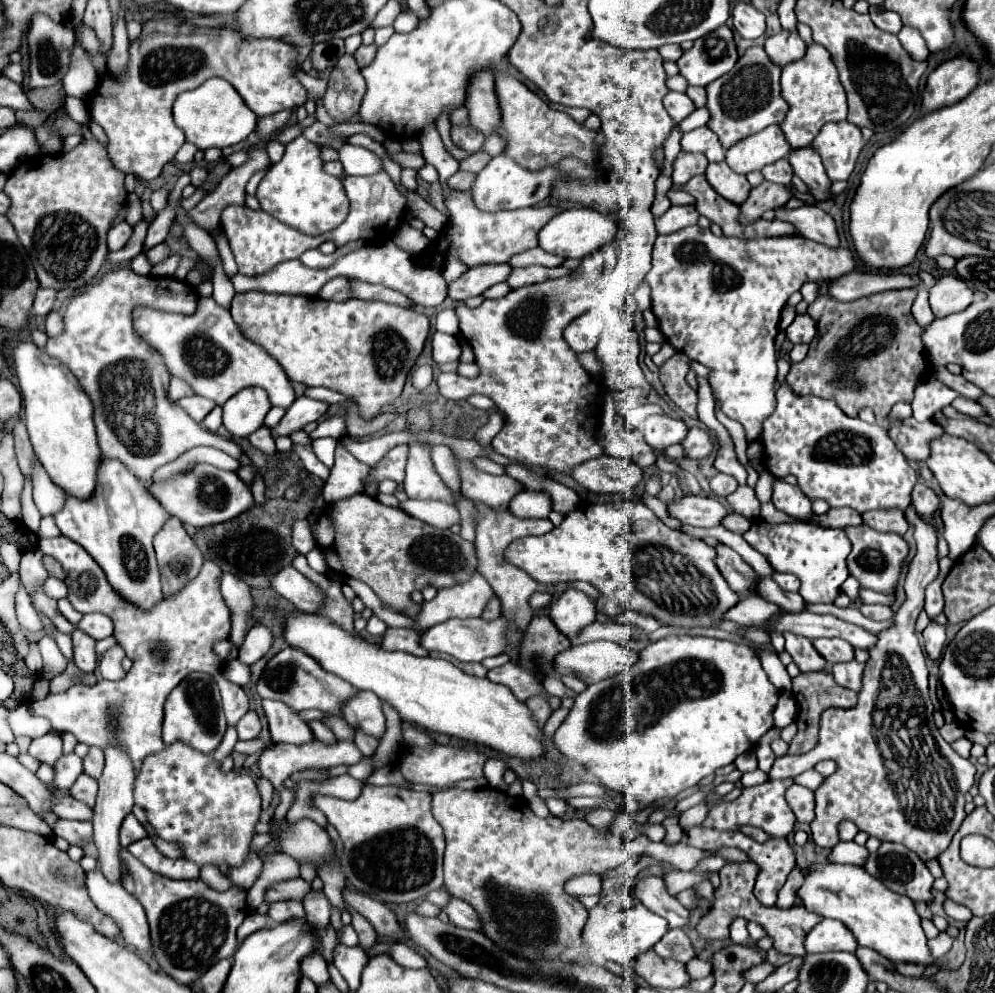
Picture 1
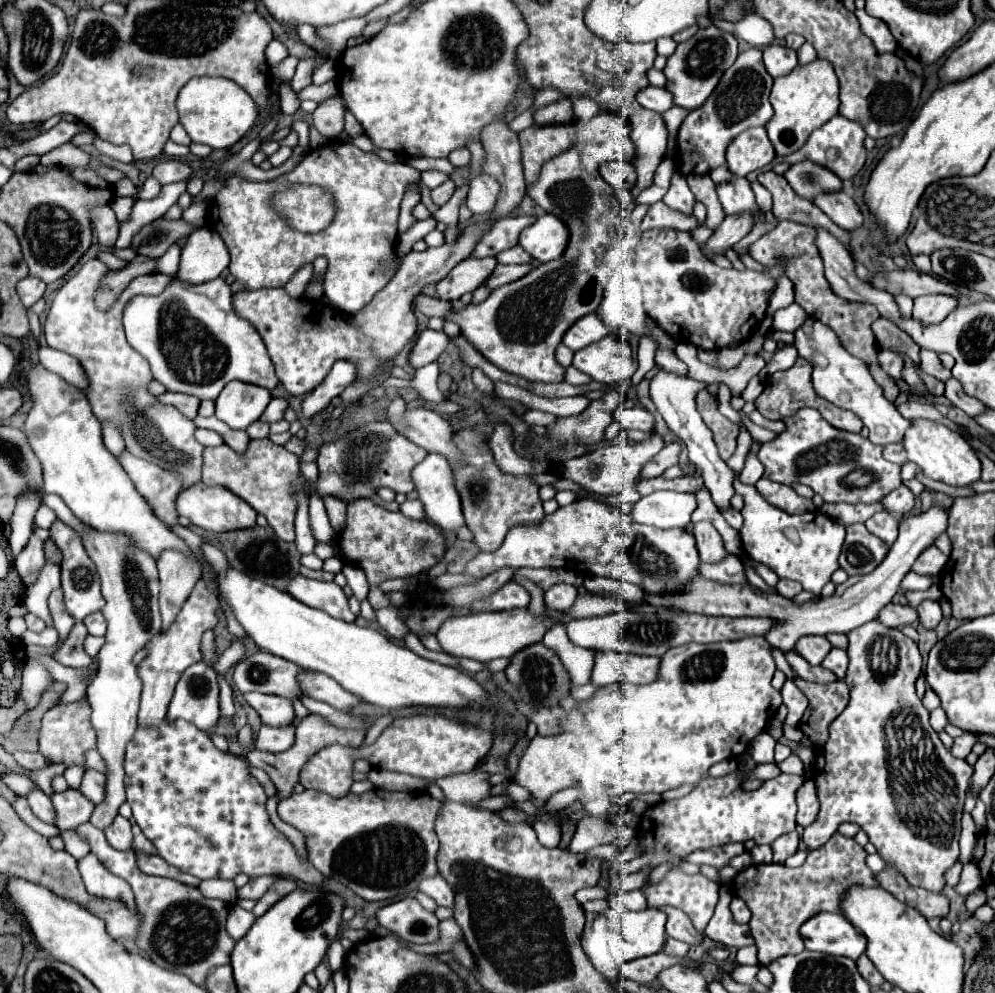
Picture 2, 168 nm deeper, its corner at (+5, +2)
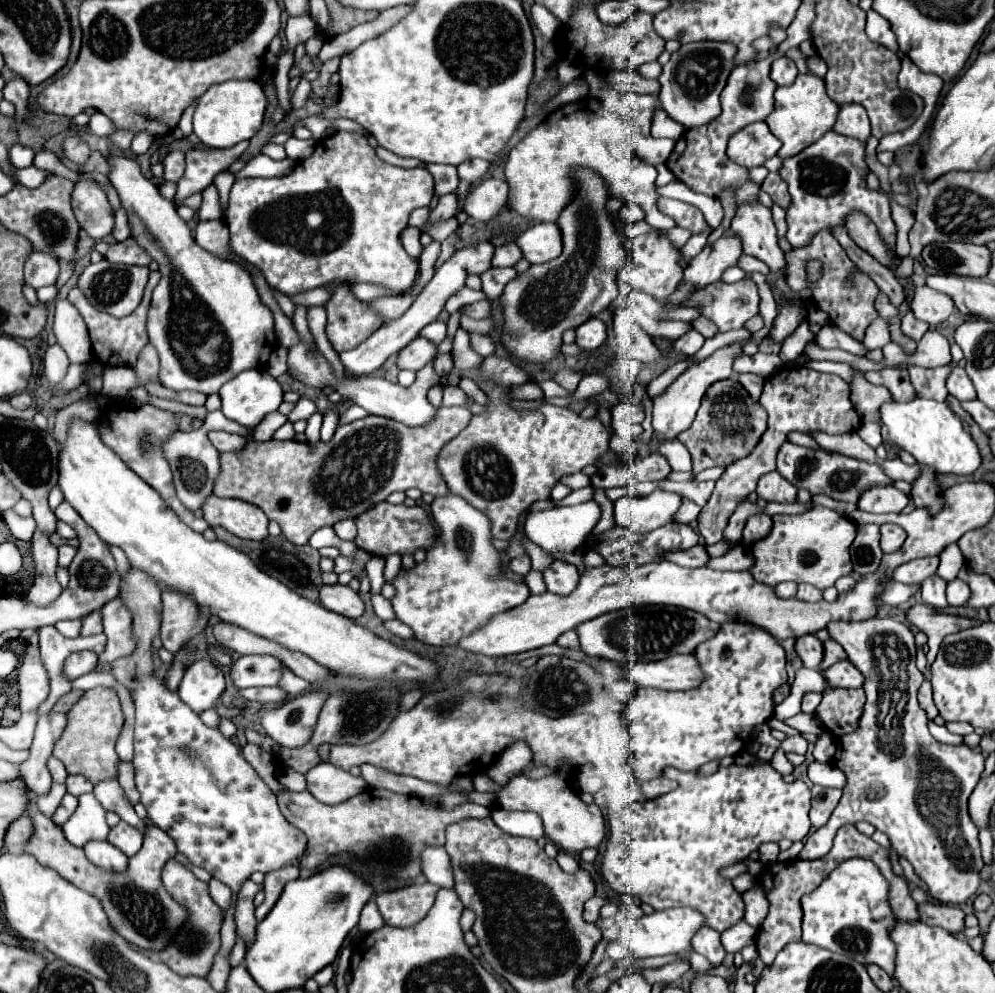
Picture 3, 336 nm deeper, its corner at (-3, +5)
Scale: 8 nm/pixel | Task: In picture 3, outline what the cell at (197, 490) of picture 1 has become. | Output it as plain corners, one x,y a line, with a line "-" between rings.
212,494
202,504
202,512
210,527
226,528
239,538
260,541
269,535
269,519
264,512
242,500

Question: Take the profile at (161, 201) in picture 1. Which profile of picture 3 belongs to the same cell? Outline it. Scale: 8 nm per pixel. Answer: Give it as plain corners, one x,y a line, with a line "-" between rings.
174,150
170,152
164,160
164,180
170,180
170,182
178,182
180,176
184,174
184,152
182,150

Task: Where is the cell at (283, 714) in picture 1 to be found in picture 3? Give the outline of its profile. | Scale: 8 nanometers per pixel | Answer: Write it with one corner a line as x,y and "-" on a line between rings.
270,686
270,688
246,688
240,690
240,694
246,700
256,700
260,704
282,704
288,700
288,694
280,686

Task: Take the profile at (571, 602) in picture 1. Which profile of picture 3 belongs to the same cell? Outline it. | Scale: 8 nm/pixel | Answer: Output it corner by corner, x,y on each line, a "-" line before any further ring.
554,560
554,564
544,572
548,592
560,596
568,596
578,586
578,580
580,580
578,568
564,560

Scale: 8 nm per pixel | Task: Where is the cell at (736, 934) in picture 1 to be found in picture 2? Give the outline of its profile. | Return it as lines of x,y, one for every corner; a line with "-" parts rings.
734,897
730,905
732,905
730,909
732,909
733,918
737,923
744,924
750,921
751,912
740,897

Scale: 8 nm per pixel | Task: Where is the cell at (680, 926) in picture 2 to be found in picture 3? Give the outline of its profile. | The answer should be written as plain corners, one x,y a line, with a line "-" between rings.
700,926
696,930
696,934
692,936
692,948
698,954
706,956
712,964
722,964
722,960
726,958
726,952
720,942
720,932
716,932
708,926

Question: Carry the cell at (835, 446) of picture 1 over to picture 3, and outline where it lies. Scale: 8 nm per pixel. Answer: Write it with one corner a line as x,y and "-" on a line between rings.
784,442
778,458
776,458
776,472
784,476
788,482
792,482
796,488
806,488
812,494
826,494
832,496
834,500
842,502
852,502
856,504
860,494
868,488
876,486
892,486
894,480
884,472
880,464
870,464
864,460
856,460
838,452
830,452
824,448
808,448
808,446
798,446
792,442

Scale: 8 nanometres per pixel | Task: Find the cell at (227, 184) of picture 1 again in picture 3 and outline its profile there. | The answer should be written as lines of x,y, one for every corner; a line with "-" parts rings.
128,238
124,242
112,242
112,246
104,258
110,262
136,264
136,266
148,266
152,262
148,252
144,252
144,248
138,246
138,242
134,238

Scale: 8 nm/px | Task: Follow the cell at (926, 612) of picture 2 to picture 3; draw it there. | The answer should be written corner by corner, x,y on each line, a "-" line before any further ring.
932,576
928,580
922,582
922,600
928,604
928,606
934,606
936,610
942,610
948,606
948,600
946,600
946,582
938,576

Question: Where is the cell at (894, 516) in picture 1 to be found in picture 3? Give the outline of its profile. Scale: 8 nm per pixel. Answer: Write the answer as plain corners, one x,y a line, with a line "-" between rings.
882,524
880,526
880,532
882,532
882,540
880,540
880,546
884,552
896,552
900,550
900,546
904,544
904,530
896,524

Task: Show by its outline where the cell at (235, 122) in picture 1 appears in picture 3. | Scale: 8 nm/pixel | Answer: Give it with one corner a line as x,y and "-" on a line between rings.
226,80
210,86
196,104
194,134
208,148
232,148
242,140
250,140
262,126
266,112
266,96
254,80

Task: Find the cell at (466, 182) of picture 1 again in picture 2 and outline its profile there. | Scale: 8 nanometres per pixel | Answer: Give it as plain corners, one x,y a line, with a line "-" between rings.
448,179
446,183
442,183
440,187
436,187
436,189
432,189
432,201
434,201
434,205
438,205
438,207
442,207
450,197
452,197
452,193
454,193
454,189
456,189
456,185

